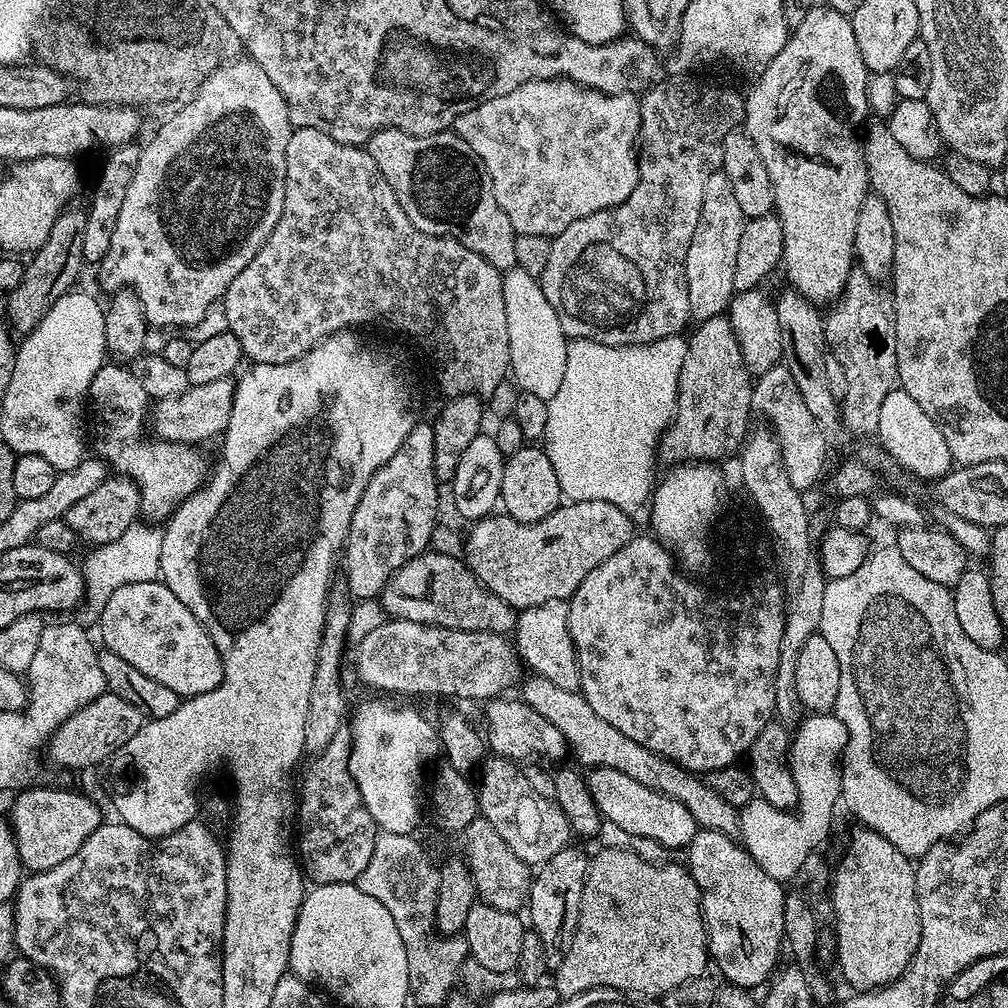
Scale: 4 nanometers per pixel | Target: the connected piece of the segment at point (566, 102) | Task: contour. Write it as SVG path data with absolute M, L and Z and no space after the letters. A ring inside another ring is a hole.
M531 80L518 90L510 90L510 94L481 100L479 104L466 110L456 119L454 131L478 154L478 158L484 167L484 173L492 180L494 198L502 210L506 210L506 218L510 218L510 226L514 226L517 236L522 234L538 234L539 236L553 237L566 230L570 222L578 222L578 218L586 218L586 214L594 214L598 210L606 210L626 202L630 198L630 190L638 182L638 141L640 138L640 100L633 93L606 94L595 92L592 88L584 88L575 84L573 80Z

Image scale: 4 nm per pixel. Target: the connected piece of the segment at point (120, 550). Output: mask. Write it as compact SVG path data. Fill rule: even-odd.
M137 522L122 534L122 538L114 538L114 542L97 544L85 560L82 560L84 574L84 598L82 613L92 622L99 621L106 602L110 602L110 594L118 590L118 586L126 586L134 582L150 582L160 580L160 563L162 562L162 538L164 528L152 522Z

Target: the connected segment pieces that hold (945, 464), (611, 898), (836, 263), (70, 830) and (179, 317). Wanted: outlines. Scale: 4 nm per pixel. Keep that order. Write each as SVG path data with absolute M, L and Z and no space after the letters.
M899 386L893 388L890 394L886 394L886 402L882 402L882 414L878 417L878 440L905 473L909 472L910 475L924 480L923 482L937 480L939 476L951 472L954 467L950 446L946 446L946 438L942 430L938 430L934 418L930 418L930 414L926 414L922 406L918 406L918 402L914 402L914 398L910 398L910 394L906 394Z
M601 847L599 851L597 856L593 855L588 861L588 877L584 880L582 906L578 914L578 926L574 934L574 942L566 945L562 962L554 970L554 976L556 976L554 987L560 997L577 996L590 991L591 988L617 988L620 992L635 994L640 998L663 998L670 990L674 990L674 986L682 986L682 982L705 975L707 968L704 967L709 967L710 964L708 929L704 926L698 882L694 882L694 878L688 873L687 867L683 863L672 864L673 862L651 864L640 858L638 854L629 852L626 848Z
M817 6L811 8L806 18L802 18L802 22L791 29L786 46L778 50L778 58L774 58L774 62L764 67L764 71L755 77L756 85L746 92L743 127L754 142L754 146L758 146L758 154L762 154L766 174L770 174L770 182L774 190L774 214L782 222L782 246L784 247L782 272L788 275L788 280L792 283L789 284L791 291L802 294L809 302L817 306L828 306L839 300L848 281L848 275L854 271L852 247L854 246L854 230L858 226L858 209L862 207L862 198L870 194L862 143L862 125L865 123L864 115L868 112L868 79L870 79L870 73L862 62L862 54L858 54L858 42L854 38L854 26L851 19L838 14L838 10L833 8Z
M29 786L17 795L20 797L13 802L10 815L20 863L29 873L45 872L58 866L58 862L66 862L70 854L78 854L78 846L102 823L100 808L90 797L64 788L36 787Z
M237 58L222 65L194 94L194 98L178 114L167 117L164 124L152 136L148 145L140 148L140 157L136 168L130 178L130 186L126 186L126 196L122 198L122 208L118 210L118 222L114 222L114 235L110 237L110 248L106 258L102 258L98 265L100 271L100 284L108 294L120 291L126 287L138 294L142 302L144 317L149 325L156 328L172 328L168 330L188 330L191 324L196 324L212 307L217 307L218 302L223 301L226 290L238 274L246 268L250 258L266 242L278 222L282 218L282 206L284 205L284 175L286 174L286 142L290 142L292 123L288 120L288 107L274 82L266 78L266 70L247 58Z

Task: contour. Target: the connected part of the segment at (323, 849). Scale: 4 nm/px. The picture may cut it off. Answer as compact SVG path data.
M348 730L338 731L331 738L329 745L311 757L308 769L304 772L304 781L298 784L298 863L303 875L313 885L350 884L355 882L366 870L370 854L374 852L378 829L370 810L362 802L362 796L354 778L348 772L348 752L352 749L352 733Z

